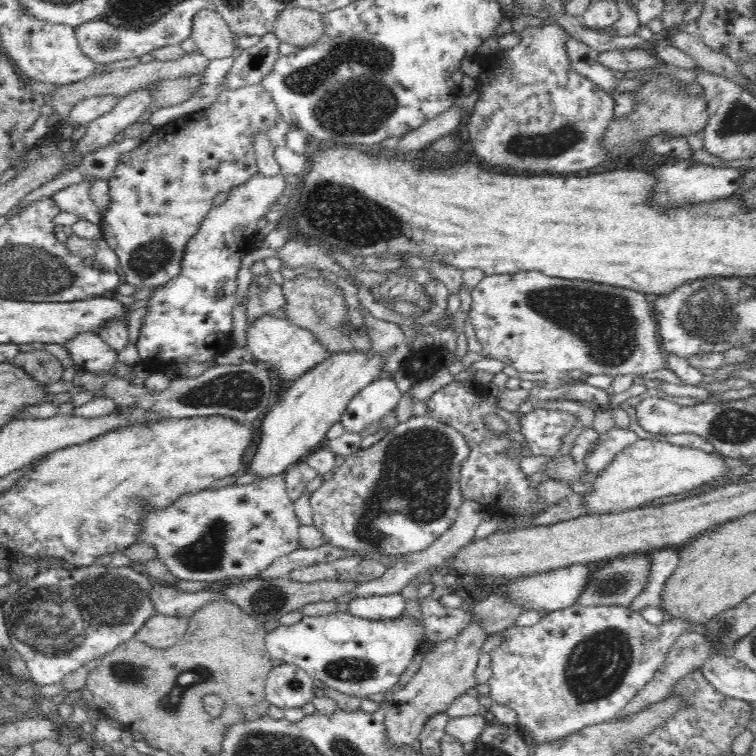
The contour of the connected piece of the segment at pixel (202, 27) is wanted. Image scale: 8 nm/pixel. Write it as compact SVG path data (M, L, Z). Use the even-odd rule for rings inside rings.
M214 8L199 10L193 18L191 38L209 61L228 58L236 54L237 37L223 16Z

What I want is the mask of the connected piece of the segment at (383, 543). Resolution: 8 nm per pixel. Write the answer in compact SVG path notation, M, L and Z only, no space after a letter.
M428 414L399 422L378 442L345 457L332 478L309 497L313 525L324 534L324 544L348 551L381 552L399 558L429 548L454 524L463 503L460 469L470 447L464 435Z

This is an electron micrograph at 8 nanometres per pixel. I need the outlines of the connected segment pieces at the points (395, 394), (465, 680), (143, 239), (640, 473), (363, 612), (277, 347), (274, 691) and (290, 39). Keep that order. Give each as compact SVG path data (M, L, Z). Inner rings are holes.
M388 377L372 381L350 400L341 422L345 432L362 432L396 411L402 397L394 379Z
M470 613L470 624L464 630L460 630L460 634L454 638L437 643L434 650L426 654L420 668L404 685L404 688L389 696L389 707L385 714L384 724L388 745L392 749L410 747L419 739L428 718L447 712L450 704L460 694L477 686L474 671L481 654L481 646L487 638L477 618Z
M261 83L225 90L212 106L156 127L138 147L120 155L108 178L110 202L99 226L103 238L118 256L126 284L146 289L167 284L180 275L186 244L213 208L217 194L228 193L258 174L252 138L260 132L267 134L278 116L281 114L272 95Z
M639 438L632 446L619 452L590 482L590 492L582 494L582 515L616 514L636 509L662 496L691 491L702 484L722 478L728 471L724 456L716 450L708 453L702 449L678 446L666 441Z
M400 594L358 596L348 600L349 612L366 620L396 620L405 612L405 598Z
M272 314L258 317L246 330L247 346L257 360L269 364L273 378L279 382L288 386L298 380L304 372L312 370L332 356L332 351L326 349L312 332L291 324L288 319L281 320Z
M292 663L274 666L265 682L265 697L278 708L302 708L315 695L312 677Z
M304 7L281 10L272 30L276 43L286 42L297 49L318 41L323 32L323 14Z

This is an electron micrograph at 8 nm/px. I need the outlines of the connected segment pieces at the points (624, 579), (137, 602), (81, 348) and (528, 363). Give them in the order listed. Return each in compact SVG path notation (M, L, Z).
M635 553L632 555L616 556L606 561L592 565L590 584L584 588L577 603L584 606L625 606L630 607L634 599L644 590L648 582L650 558L649 554Z
M93 565L73 570L52 568L38 573L31 581L20 587L8 600L1 602L6 626L11 636L12 648L25 660L29 680L38 686L59 683L70 672L84 664L93 665L120 644L134 638L150 616L157 614L150 599L155 581L147 572L138 572L131 566L114 567Z
M96 333L77 335L64 347L71 355L70 362L79 369L99 374L114 368L117 352L110 349Z
M528 271L516 272L512 275L492 275L485 276L484 279L472 288L472 307L469 312L470 323L474 326L476 338L483 347L483 352L487 358L496 358L501 360L506 365L512 366L518 372L540 372L545 375L545 380L548 383L557 385L562 382L559 375L571 370L574 376L585 377L592 374L612 374L622 377L630 376L632 379L639 379L647 372L655 370L668 369L667 354L662 351L660 337L658 337L658 321L654 315L654 307L650 306L650 302L646 300L645 295L640 292L614 287L608 284L599 284L584 280L560 279L547 276L542 272Z

